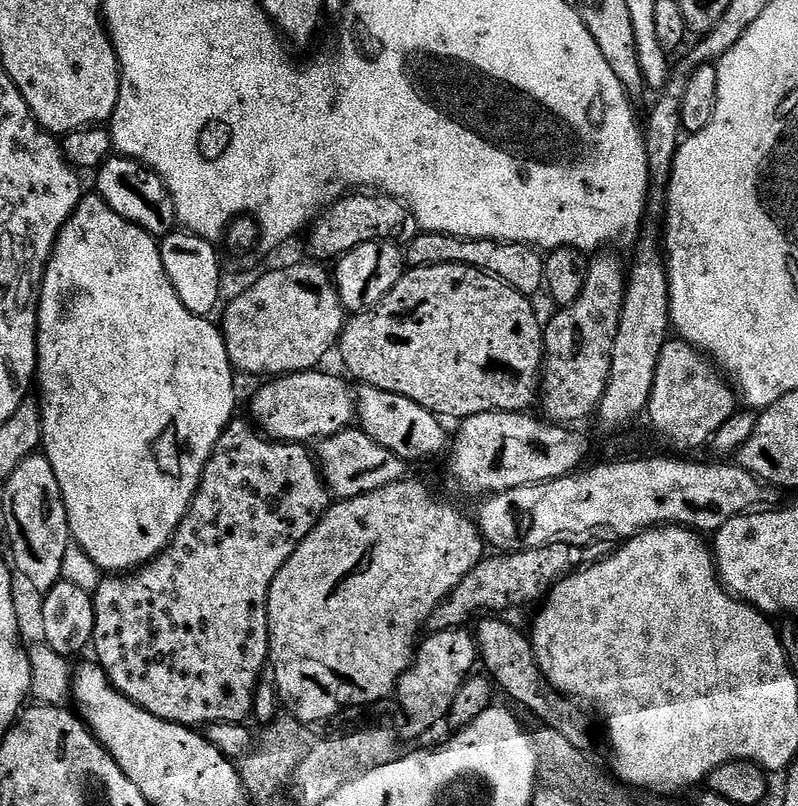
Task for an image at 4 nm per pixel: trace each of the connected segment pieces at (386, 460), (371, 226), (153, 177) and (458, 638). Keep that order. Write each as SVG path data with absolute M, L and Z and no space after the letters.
M349 426L338 434L323 437L316 446L314 456L318 461L320 478L329 493L340 500L370 494L374 490L382 490L382 486L390 486L405 479L405 461L390 450L378 446L378 442L374 442L374 438L370 438L359 426Z
M348 194L343 199L339 199L327 209L311 225L312 233L308 236L308 252L313 261L316 262L335 262L340 257L345 256L350 250L362 246L366 242L375 240L392 240L400 232L400 227L404 223L409 223L410 213L403 200L397 200L394 196L385 196L383 194Z
M119 154L113 155L100 165L95 173L95 191L114 211L131 224L146 230L151 236L163 238L177 231L178 221L172 196L164 185L164 180L151 168L129 160Z
M466 631L434 632L426 638L429 640L421 639L411 664L396 683L394 700L400 703L408 719L408 728L416 736L422 735L427 728L434 727L440 719L443 721L449 715L460 687L473 675L472 667L477 667L477 641L471 631Z

